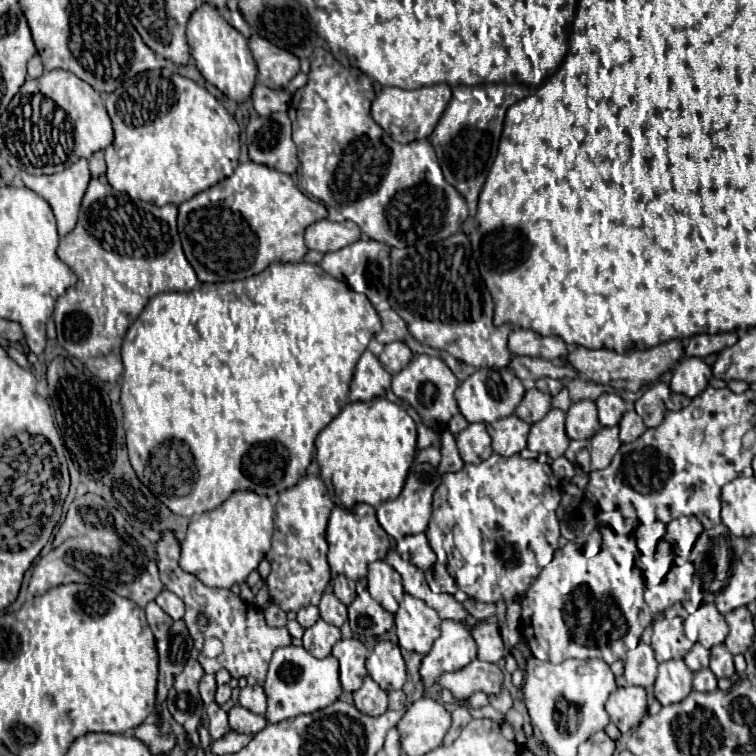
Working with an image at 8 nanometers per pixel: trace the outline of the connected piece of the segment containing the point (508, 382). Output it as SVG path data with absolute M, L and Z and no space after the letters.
M481 368L473 372L467 380L463 380L455 390L459 410L467 418L467 422L483 422L483 424L491 424L499 418L511 416L517 404L521 402L523 394L525 388L521 380L509 368Z

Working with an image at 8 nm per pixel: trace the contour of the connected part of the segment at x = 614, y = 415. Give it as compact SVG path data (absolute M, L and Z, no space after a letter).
M601 394L597 398L599 422L601 426L617 426L625 412L625 402L615 394Z

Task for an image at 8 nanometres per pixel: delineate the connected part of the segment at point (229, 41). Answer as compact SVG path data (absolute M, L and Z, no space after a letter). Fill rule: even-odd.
M203 2L189 18L187 22L187 42L191 48L191 56L195 58L195 64L203 78L217 86L227 98L235 102L243 102L251 96L251 90L255 86L255 60L251 56L247 38L235 30L215 6Z

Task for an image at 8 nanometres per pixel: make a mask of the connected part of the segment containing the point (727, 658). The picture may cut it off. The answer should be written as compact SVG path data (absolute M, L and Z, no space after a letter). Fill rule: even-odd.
M717 644L715 648L711 648L711 666L713 674L717 678L729 678L735 674L735 666L733 666L733 654L727 652L725 644Z

